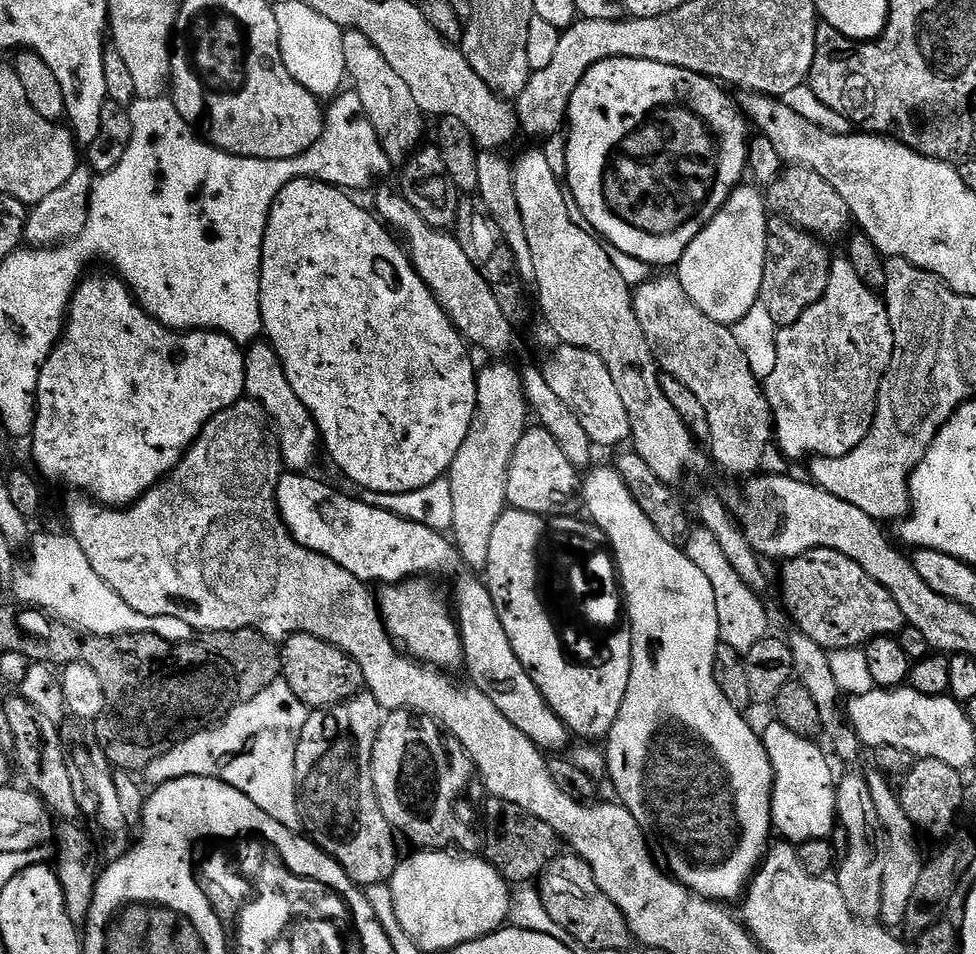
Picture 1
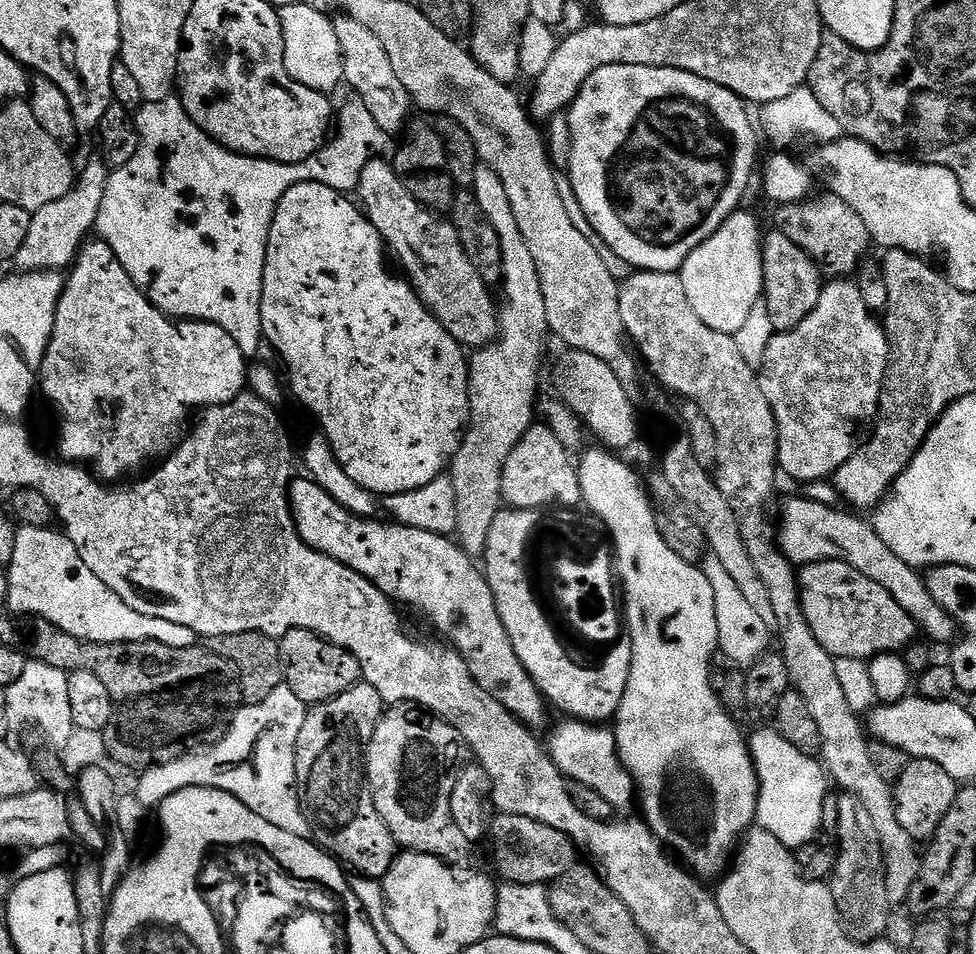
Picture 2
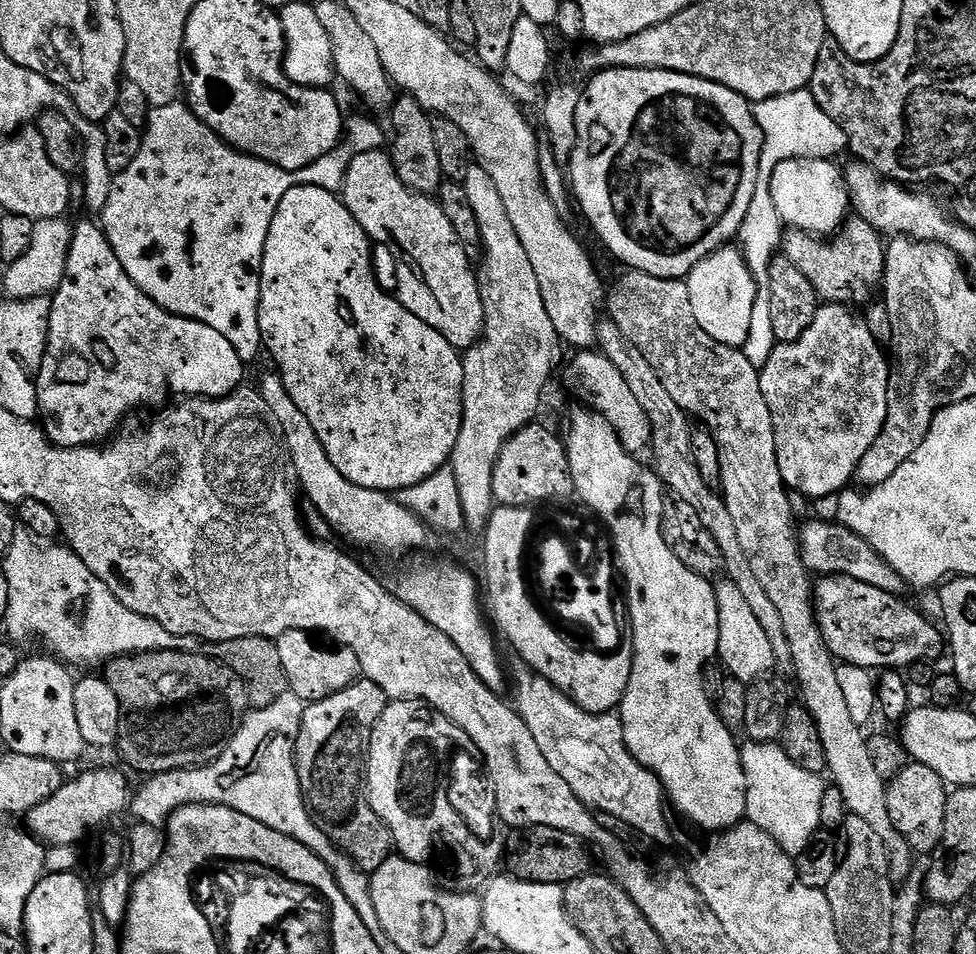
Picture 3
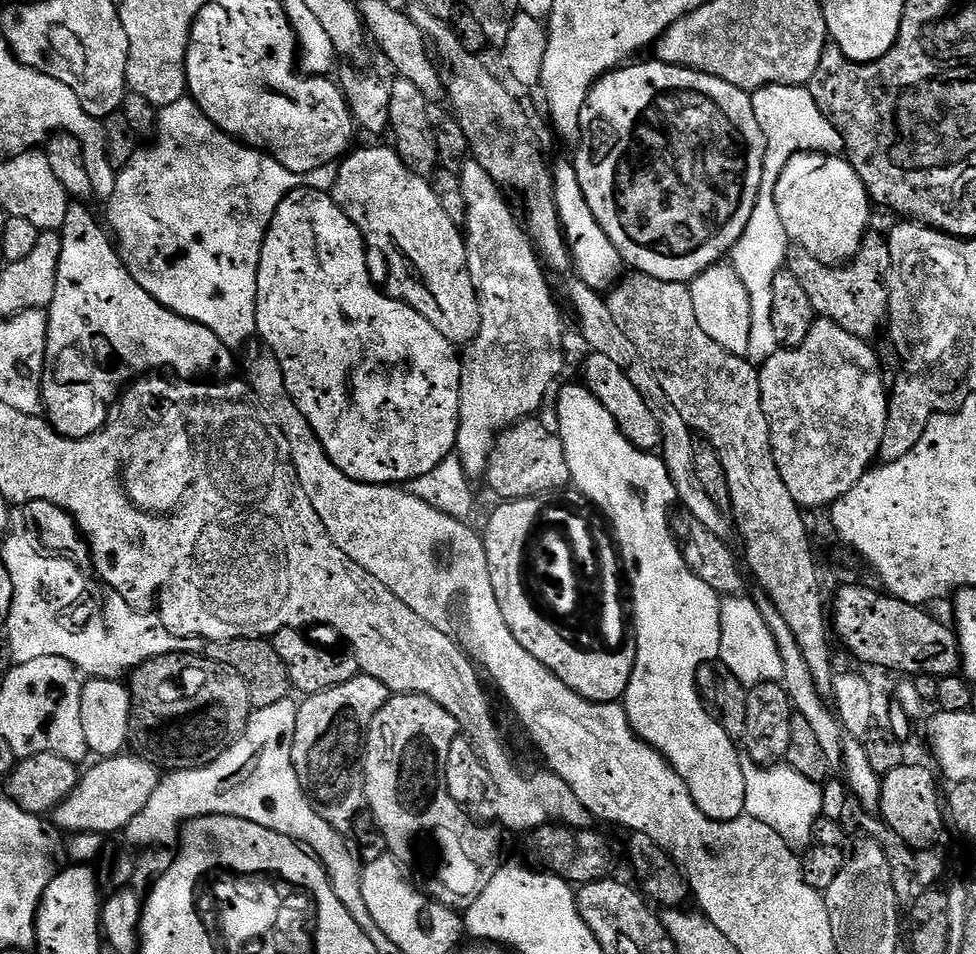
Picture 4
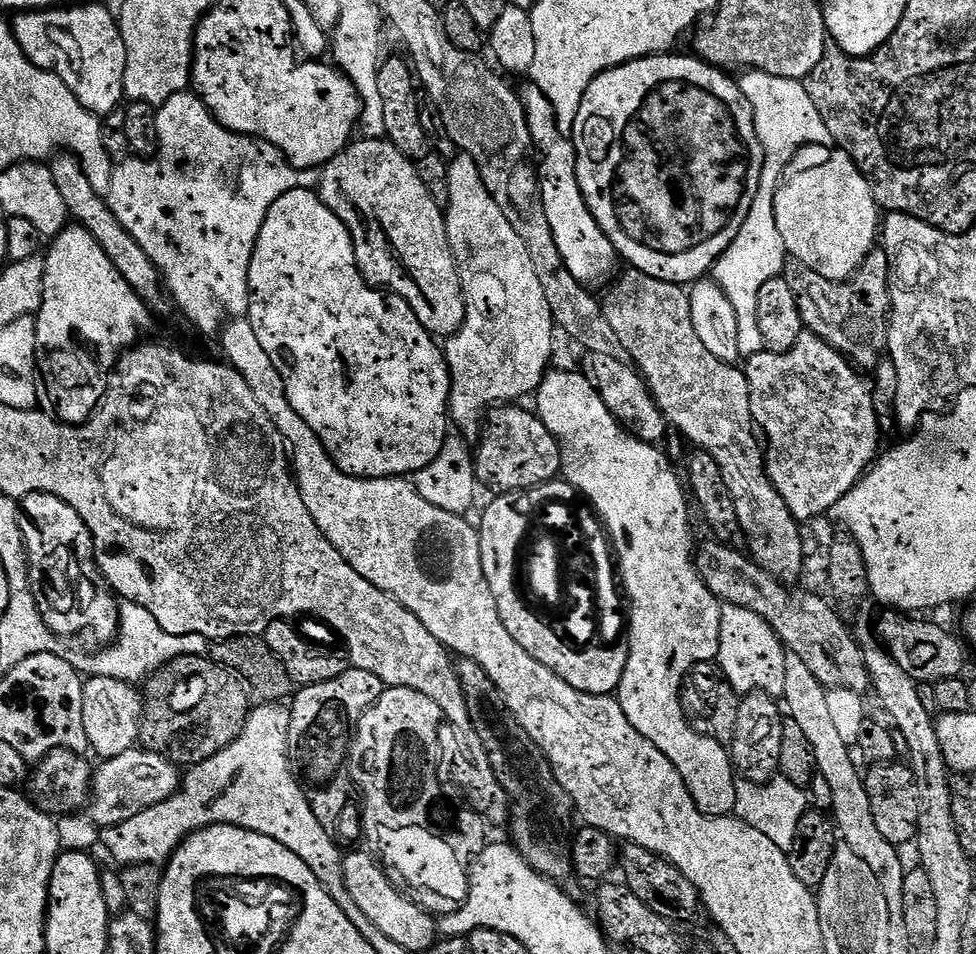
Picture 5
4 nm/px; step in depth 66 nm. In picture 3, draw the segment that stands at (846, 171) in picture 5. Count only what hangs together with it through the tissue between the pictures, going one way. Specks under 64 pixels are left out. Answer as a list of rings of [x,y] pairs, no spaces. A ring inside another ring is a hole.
[[[797,158],[778,162],[770,178],[770,198],[778,206],[778,214],[785,225],[828,238],[841,227],[850,212],[848,186],[843,171],[835,168],[828,158]]]

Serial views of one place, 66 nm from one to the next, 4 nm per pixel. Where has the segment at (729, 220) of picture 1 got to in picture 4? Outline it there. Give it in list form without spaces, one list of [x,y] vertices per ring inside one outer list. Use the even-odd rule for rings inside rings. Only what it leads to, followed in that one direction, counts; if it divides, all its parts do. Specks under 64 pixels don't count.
[[[717,262],[691,281],[694,298],[694,314],[698,314],[698,326],[718,342],[730,354],[747,357],[750,342],[750,302],[748,291],[738,273],[727,263]]]

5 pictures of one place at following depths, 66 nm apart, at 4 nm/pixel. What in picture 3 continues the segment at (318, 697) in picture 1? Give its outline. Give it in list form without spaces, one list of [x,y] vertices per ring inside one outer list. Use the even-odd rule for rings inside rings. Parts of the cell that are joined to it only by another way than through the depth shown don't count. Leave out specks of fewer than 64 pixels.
[[[291,628],[275,637],[278,659],[282,662],[287,691],[292,692],[300,700],[311,702],[349,688],[351,684],[361,679],[358,654],[354,654],[354,650],[343,646],[323,648],[322,645],[315,644],[312,640],[315,639],[309,633],[303,632],[301,628]]]

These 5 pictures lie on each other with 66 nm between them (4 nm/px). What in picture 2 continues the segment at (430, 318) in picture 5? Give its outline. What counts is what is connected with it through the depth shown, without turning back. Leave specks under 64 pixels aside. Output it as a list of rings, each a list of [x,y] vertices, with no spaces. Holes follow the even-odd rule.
[[[371,159],[358,177],[354,191],[357,196],[355,199],[364,215],[376,227],[385,245],[390,249],[391,255],[393,252],[400,259],[401,266],[408,271],[406,273],[408,283],[412,285],[420,301],[434,314],[434,318],[438,318],[438,322],[442,322],[444,329],[465,349],[479,350],[491,344],[498,331],[498,308],[494,303],[494,296],[492,300],[491,294],[488,293],[489,285],[485,283],[478,270],[470,264],[455,226],[432,209],[423,208],[408,193],[406,186],[402,186],[398,174],[387,159]]]

